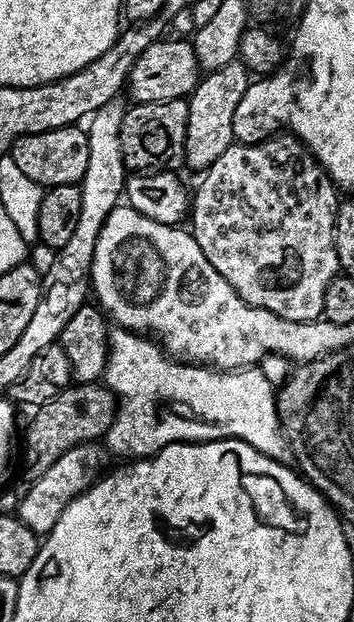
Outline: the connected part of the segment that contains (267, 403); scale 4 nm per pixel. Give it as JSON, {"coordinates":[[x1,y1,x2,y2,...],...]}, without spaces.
{"coordinates":[[113,329,109,332,109,363,105,366,103,383,115,396,113,420,107,429,107,433,103,436,103,443,106,448,109,446,115,454,126,455,124,457,126,460,132,461,135,459,150,458,156,451,172,443,206,443,207,441,215,441,216,439,238,439,239,441,247,441,247,445,259,449,259,453,263,453,272,459,285,461,290,458,291,452,289,450,289,443,285,439,285,432,282,431,281,422,277,416,275,388,271,385,271,381,267,381,267,377,263,377,263,373,256,366,243,367,240,371,218,371,204,365,182,363,174,359,173,356,166,355,160,343,154,341,152,338,146,337,144,334,136,331,126,331,124,329]]}

